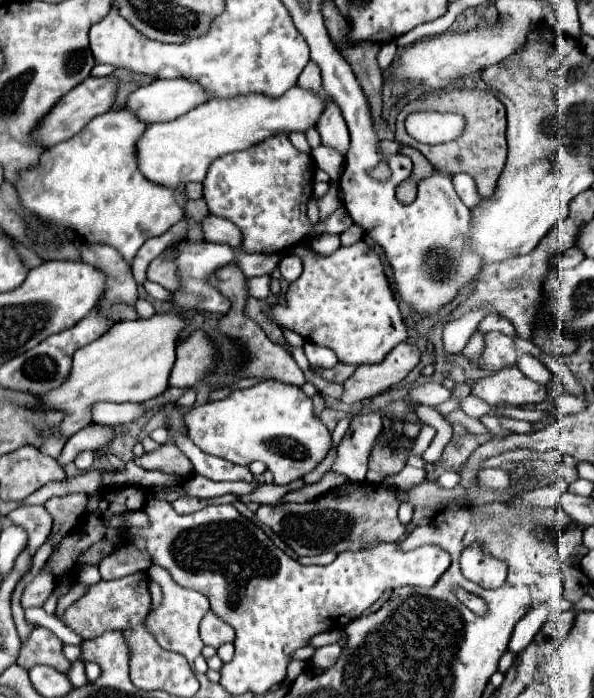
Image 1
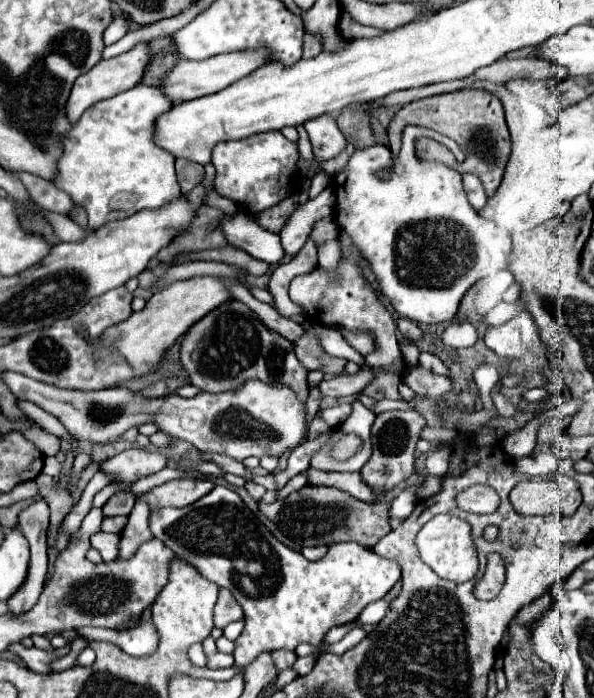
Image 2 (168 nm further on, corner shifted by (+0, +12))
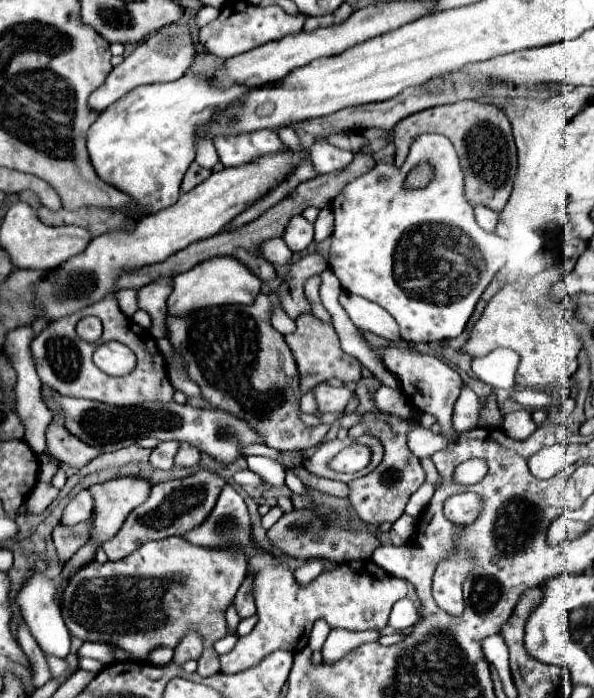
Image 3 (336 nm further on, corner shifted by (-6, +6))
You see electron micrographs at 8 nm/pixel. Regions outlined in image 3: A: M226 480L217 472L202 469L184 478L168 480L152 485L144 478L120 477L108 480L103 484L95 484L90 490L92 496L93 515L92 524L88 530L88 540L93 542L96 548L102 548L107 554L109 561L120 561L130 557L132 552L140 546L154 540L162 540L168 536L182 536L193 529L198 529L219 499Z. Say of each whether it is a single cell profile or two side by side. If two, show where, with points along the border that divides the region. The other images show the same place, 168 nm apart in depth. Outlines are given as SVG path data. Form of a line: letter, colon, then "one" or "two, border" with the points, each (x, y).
A: two, border (152, 485), (146, 498), (124, 519), (120, 528), (101, 545), (102, 547)

